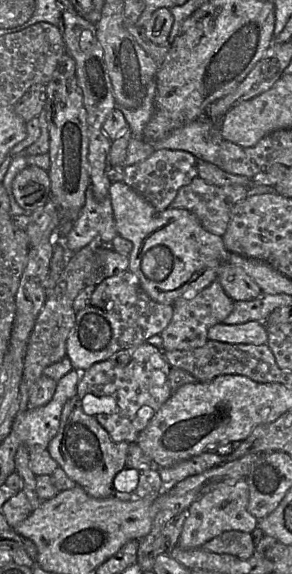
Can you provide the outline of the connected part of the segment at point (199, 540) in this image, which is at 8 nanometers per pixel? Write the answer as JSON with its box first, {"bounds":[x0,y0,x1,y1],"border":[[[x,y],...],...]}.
{"bounds":[178,478,258,549],"border":[[[246,478],[234,485],[212,484],[192,502],[187,509],[178,546],[183,549],[203,547],[206,542],[227,531],[243,531],[253,534],[258,528],[256,517],[248,511],[249,488]]]}

